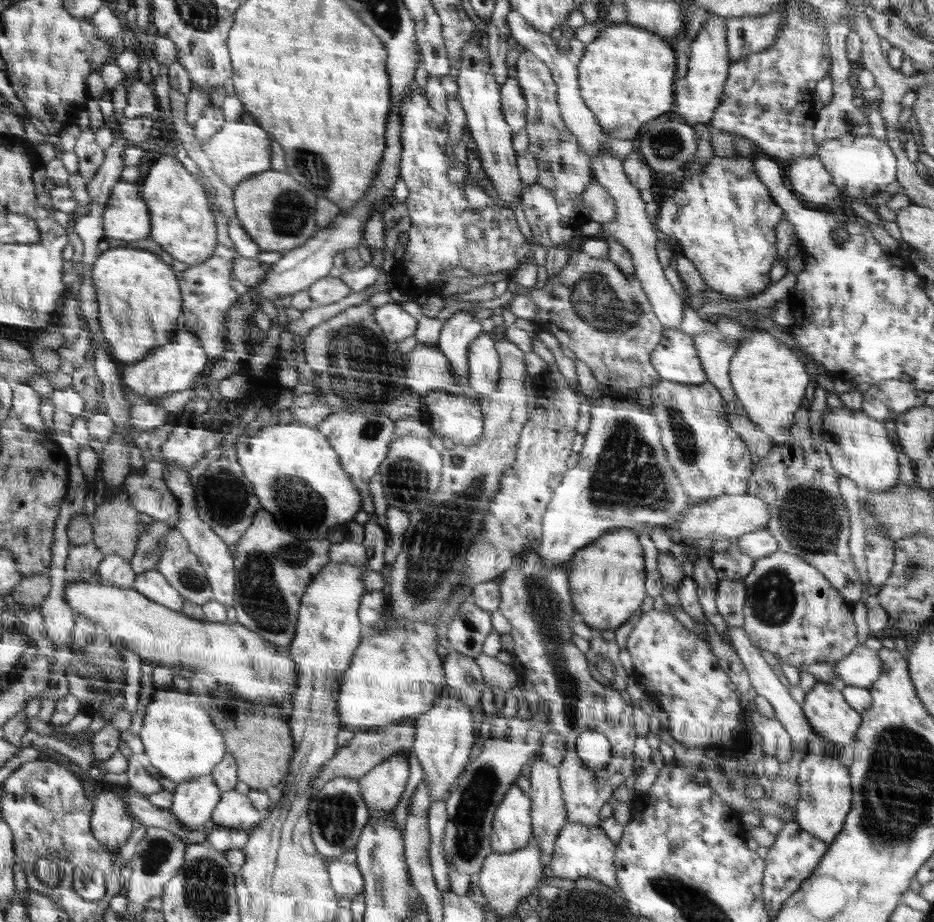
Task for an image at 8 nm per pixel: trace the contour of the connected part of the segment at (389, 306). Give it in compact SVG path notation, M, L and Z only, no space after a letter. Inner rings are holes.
M390 302L375 308L375 318L392 343L413 336L417 326L416 318L404 311L399 303Z

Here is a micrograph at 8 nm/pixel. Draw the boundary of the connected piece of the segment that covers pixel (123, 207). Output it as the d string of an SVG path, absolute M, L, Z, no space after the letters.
M120 179L112 189L103 214L106 237L142 240L150 234L151 216L138 186Z

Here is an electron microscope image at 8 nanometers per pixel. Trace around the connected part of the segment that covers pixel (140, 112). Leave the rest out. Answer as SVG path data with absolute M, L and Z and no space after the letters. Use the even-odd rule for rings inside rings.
M136 79L129 81L127 105L121 111L126 118L133 119L144 115L155 116L159 111L158 101L152 86Z

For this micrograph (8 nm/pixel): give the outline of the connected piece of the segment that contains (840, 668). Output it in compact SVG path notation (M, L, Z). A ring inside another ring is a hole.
M859 644L852 653L836 662L834 672L840 687L852 684L868 688L881 673L877 651Z

